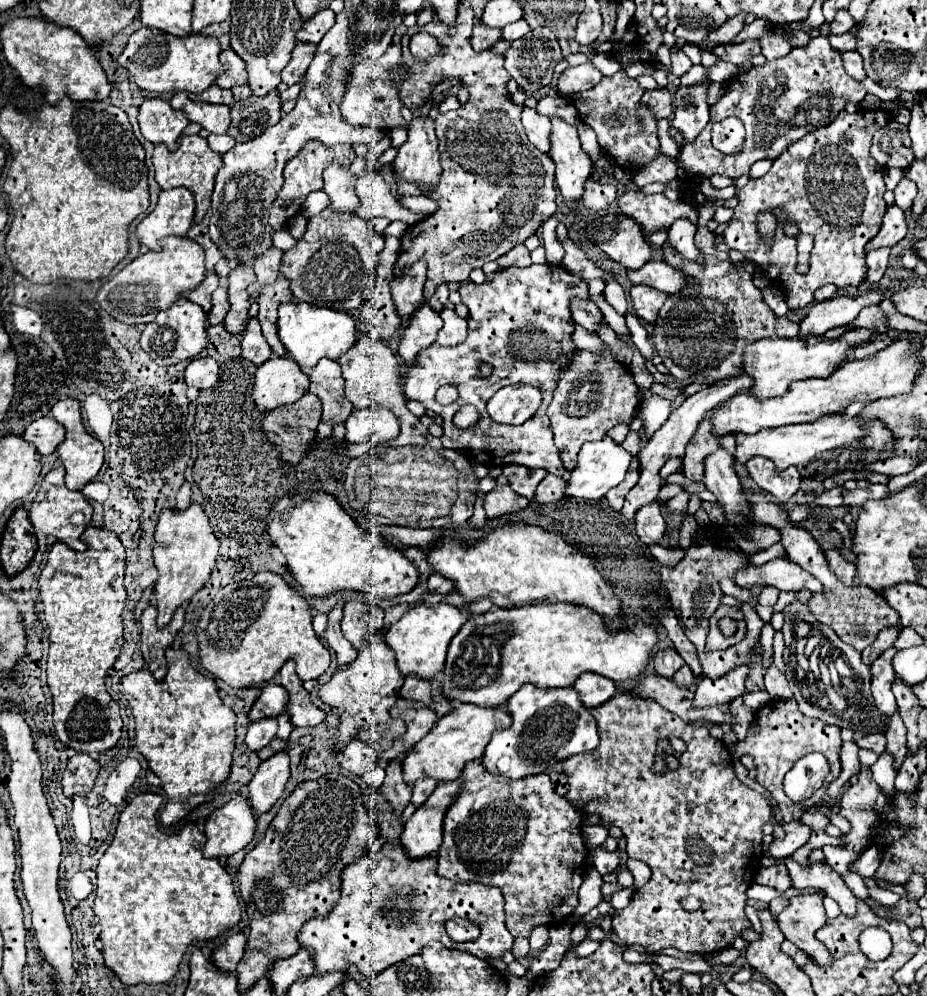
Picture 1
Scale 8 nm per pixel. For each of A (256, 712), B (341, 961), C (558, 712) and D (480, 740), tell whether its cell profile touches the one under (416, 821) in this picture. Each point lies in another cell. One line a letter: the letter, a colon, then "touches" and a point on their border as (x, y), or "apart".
A: apart
B: touches (408, 855)
C: apart
D: touches (449, 782)

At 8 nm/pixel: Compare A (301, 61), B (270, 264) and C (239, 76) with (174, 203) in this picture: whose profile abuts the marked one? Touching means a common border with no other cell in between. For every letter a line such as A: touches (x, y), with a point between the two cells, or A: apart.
A: apart
B: apart
C: apart

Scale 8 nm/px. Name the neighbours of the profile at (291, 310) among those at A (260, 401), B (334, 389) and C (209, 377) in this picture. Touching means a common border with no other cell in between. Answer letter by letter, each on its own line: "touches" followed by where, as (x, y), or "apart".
A: touches (297, 363)
B: touches (321, 359)
C: apart

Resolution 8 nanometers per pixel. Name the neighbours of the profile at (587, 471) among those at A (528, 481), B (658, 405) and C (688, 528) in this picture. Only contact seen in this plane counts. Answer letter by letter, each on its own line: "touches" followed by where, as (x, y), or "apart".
A: apart
B: apart
C: apart

